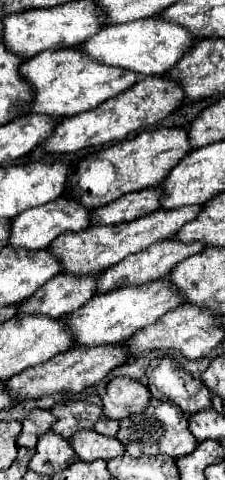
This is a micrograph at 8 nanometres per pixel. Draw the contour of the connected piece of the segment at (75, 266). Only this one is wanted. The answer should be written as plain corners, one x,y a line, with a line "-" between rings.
202,205
170,209
170,211
160,209
160,211
148,213
146,217
140,217
140,219
134,219
134,221
128,221
122,225
112,225
112,227
92,225
88,231
78,231
78,233
70,231
70,233
56,237
48,249
54,257
60,259
66,273
74,273
74,275
102,273
104,269
112,267
114,263
122,261
124,257
134,255
134,253
150,247
156,241
170,239
186,221
192,221
194,217
198,217
198,209
202,209

